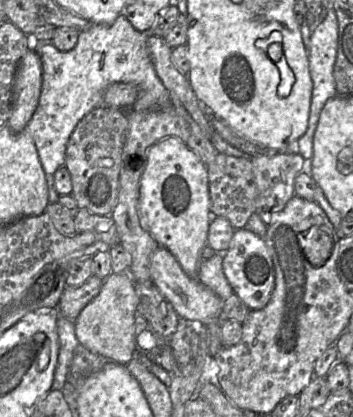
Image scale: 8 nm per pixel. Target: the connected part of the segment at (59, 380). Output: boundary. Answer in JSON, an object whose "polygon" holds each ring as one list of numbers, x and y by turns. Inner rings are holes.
{"polygon":[[58,314,58,361,51,390,61,390,66,382,73,354,79,342,75,334,75,324]]}

